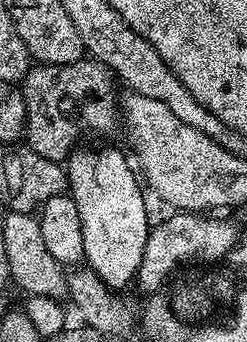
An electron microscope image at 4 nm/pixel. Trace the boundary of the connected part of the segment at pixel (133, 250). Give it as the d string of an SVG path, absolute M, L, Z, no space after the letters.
M111 147L105 148L100 155L81 150L71 152L65 170L70 197L77 205L77 213L81 213L81 229L85 237L83 257L86 266L95 271L107 288L117 289L138 276L145 253L149 222L147 203L143 200L144 188L139 179L135 180L121 152Z

